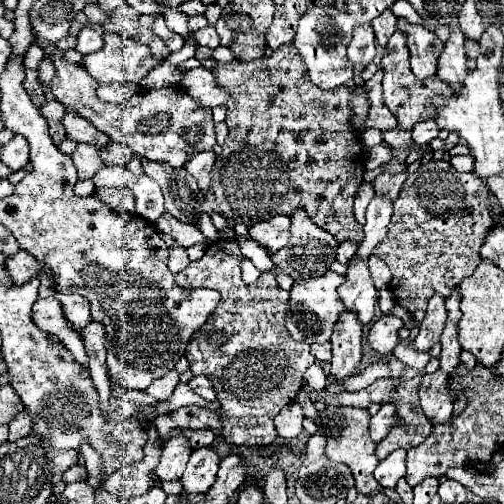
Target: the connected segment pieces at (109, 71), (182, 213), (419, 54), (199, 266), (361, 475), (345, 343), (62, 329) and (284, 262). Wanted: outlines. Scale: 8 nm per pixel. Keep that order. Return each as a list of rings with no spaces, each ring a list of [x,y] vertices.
[[[109,31],[103,33],[103,41],[105,41],[105,45],[99,51],[83,55],[83,67],[101,85],[103,83],[121,83],[121,85],[135,83],[137,85],[157,63],[161,63],[161,59],[153,59],[149,53],[149,47],[139,41],[123,39],[117,33],[109,33]]]
[[[141,157],[145,175],[159,183],[165,209],[183,223],[193,223],[203,211],[205,199],[201,189],[195,185],[195,179],[185,169],[175,169],[169,163],[157,163]]]
[[[403,17],[397,21],[397,29],[401,33],[407,33],[409,61],[415,77],[419,79],[433,77],[437,69],[437,59],[443,51],[443,41],[423,25],[411,25]]]
[[[219,239],[205,249],[205,255],[199,261],[189,263],[183,271],[179,271],[175,275],[175,281],[184,288],[203,287],[217,289],[221,293],[221,301],[207,319],[207,325],[195,331],[195,337],[191,337],[191,341],[187,343],[185,357],[189,361],[189,369],[193,371],[193,375],[205,375],[215,385],[217,399],[221,401],[221,411],[219,411],[223,423],[221,437],[231,445],[253,447],[253,445],[269,445],[275,441],[277,433],[273,419],[281,407],[295,401],[299,389],[303,387],[303,373],[309,365],[315,363],[315,357],[309,353],[307,343],[295,343],[289,337],[287,329],[283,327],[289,293],[277,285],[275,275],[271,271],[259,275],[255,283],[245,285],[241,279],[241,259],[243,257],[233,239],[231,241]]]
[[[327,405],[321,413],[319,413],[325,437],[327,437],[327,447],[325,453],[329,459],[333,461],[341,461],[345,463],[353,477],[355,477],[355,487],[359,493],[379,493],[383,487],[375,481],[373,471],[379,463],[377,455],[375,455],[375,443],[369,437],[369,411],[367,409],[357,409],[357,407],[339,407],[339,405]]]
[[[345,309],[339,315],[339,321],[335,323],[331,335],[333,357],[329,363],[329,371],[333,379],[343,381],[345,377],[355,373],[361,361],[361,337],[363,337],[363,325],[359,323],[355,311]]]
[[[45,297],[41,301],[35,301],[35,305],[33,305],[33,321],[45,333],[55,335],[71,351],[71,355],[77,361],[81,361],[85,365],[85,369],[87,369],[87,355],[85,355],[81,337],[73,329],[73,325],[65,319],[63,307],[55,297]]]
[[[295,209],[291,213],[291,239],[289,239],[289,243],[281,251],[277,251],[275,255],[271,255],[271,259],[289,277],[293,277],[293,279],[307,279],[307,277],[315,277],[315,275],[327,273],[329,265],[335,261],[335,253],[337,253],[337,243],[331,237],[331,233],[319,229],[305,215],[303,209]]]

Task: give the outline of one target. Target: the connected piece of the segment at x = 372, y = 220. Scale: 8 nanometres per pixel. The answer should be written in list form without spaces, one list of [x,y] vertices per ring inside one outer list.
[[[375,191],[375,197],[367,207],[367,223],[363,227],[365,239],[357,249],[359,259],[369,259],[373,247],[385,237],[391,213],[393,213],[393,203],[387,201],[387,197],[383,197],[379,191]]]

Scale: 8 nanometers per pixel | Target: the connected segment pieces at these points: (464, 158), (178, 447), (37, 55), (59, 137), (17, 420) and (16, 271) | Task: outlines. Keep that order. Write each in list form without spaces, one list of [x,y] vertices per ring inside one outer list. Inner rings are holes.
[[[455,155],[449,159],[449,163],[457,169],[457,171],[471,171],[473,169],[473,157],[471,155]]]
[[[175,437],[175,439],[167,439],[167,445],[163,447],[161,453],[161,461],[157,465],[157,477],[161,481],[173,481],[173,479],[181,479],[183,469],[189,461],[191,455],[191,445],[185,437]]]
[[[35,41],[31,43],[31,47],[29,47],[29,51],[25,53],[25,67],[29,67],[29,69],[37,69],[39,67],[39,61],[43,59],[43,49],[39,47],[39,45],[35,45]]]
[[[49,99],[39,111],[41,111],[41,115],[47,119],[47,123],[49,123],[51,139],[55,141],[55,145],[59,145],[59,143],[65,139],[65,133],[63,133],[63,127],[61,127],[61,119],[63,119],[63,115],[65,115],[63,105],[59,105],[55,99]]]
[[[25,411],[17,413],[13,417],[13,421],[9,423],[9,441],[17,441],[23,439],[31,433],[31,417],[27,417]]]
[[[19,251],[19,253],[11,255],[7,259],[7,271],[11,273],[15,285],[25,285],[27,281],[39,277],[39,273],[45,273],[53,281],[51,269],[39,265],[39,261],[35,261],[35,257],[31,257],[27,251]]]

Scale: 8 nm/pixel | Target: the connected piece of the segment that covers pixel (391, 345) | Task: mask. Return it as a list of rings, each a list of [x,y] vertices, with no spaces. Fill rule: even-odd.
[[[383,315],[379,321],[375,321],[369,329],[367,341],[369,347],[379,355],[391,355],[393,349],[399,345],[399,329],[403,327],[403,321],[393,315]]]

